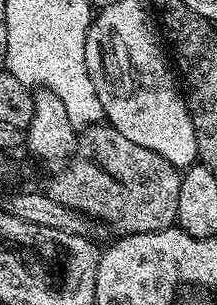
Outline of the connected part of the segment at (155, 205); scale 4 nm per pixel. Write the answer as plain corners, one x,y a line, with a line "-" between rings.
111,125
86,127
78,139
77,153
62,169
45,186
47,195
96,223
112,226
116,235
157,232
176,225
181,170
157,152
135,144

